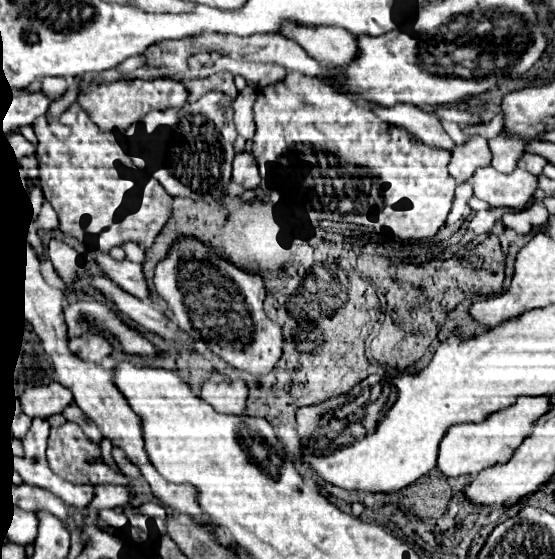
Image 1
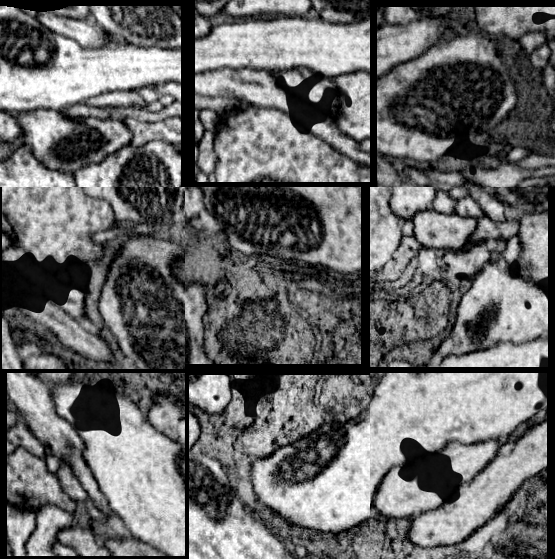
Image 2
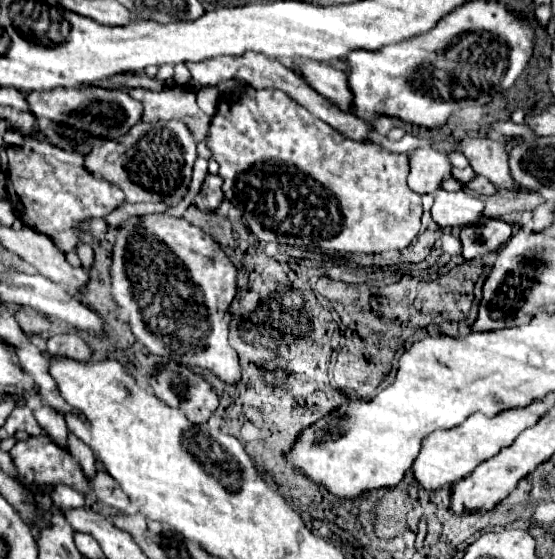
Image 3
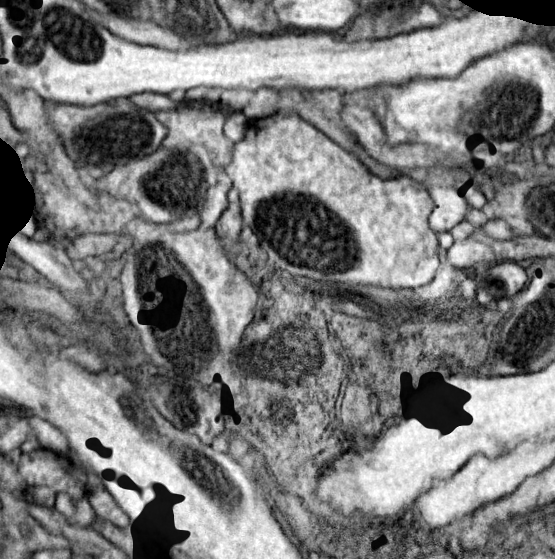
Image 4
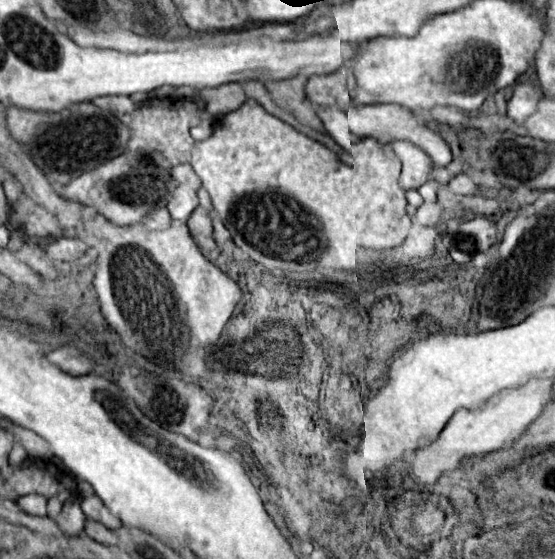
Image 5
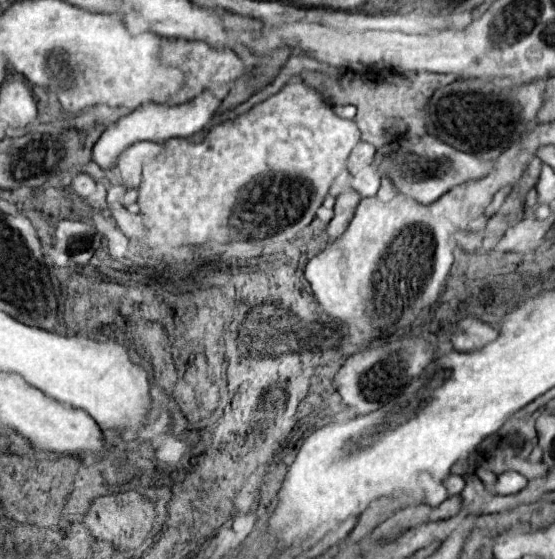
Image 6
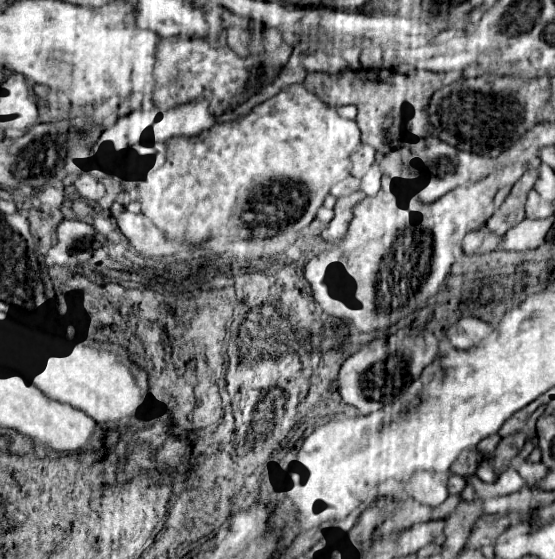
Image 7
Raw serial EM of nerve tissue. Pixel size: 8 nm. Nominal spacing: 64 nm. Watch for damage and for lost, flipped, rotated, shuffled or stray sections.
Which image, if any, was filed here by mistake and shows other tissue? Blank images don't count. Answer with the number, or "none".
none

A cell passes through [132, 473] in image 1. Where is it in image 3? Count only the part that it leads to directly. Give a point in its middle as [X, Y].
[86, 457]

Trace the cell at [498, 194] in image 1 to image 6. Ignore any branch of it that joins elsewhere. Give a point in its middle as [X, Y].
[130, 224]

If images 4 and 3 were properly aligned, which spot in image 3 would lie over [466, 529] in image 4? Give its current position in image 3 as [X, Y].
[467, 487]

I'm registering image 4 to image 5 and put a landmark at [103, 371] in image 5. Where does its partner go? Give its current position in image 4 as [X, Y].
[121, 367]

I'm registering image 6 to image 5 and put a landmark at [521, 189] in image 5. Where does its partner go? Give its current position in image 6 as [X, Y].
[21, 189]

